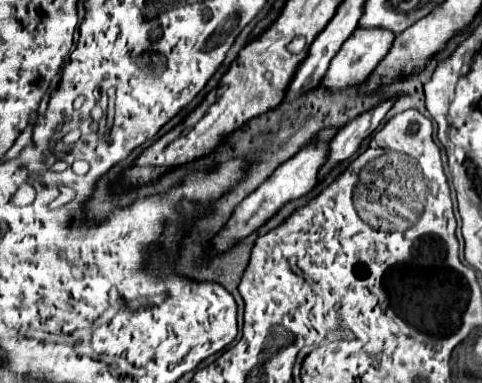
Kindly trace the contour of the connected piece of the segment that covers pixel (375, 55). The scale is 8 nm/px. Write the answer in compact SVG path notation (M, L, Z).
M358 27L342 45L342 49L336 53L336 57L330 61L330 67L328 67L328 73L324 75L324 85L330 87L330 89L344 89L348 85L356 85L360 81L364 81L374 69L376 65L386 57L386 53L390 51L392 47L392 41L394 41L394 33L390 29L384 29L384 27Z

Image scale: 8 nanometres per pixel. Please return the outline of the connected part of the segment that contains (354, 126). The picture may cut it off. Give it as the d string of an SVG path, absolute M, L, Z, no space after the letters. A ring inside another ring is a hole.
M396 97L390 99L382 99L378 105L374 105L370 111L360 113L358 117L354 117L346 127L342 127L338 131L338 135L332 139L332 149L330 149L330 157L328 163L320 169L318 173L318 181L340 161L352 157L356 153L356 149L360 147L360 143L380 125L380 121L386 117L386 113L392 109Z

